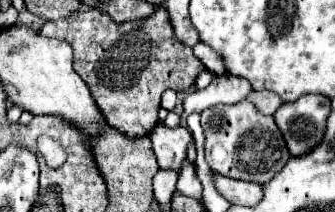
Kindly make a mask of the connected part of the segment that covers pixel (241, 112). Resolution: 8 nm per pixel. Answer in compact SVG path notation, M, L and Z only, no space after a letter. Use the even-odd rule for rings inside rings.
M249 100L225 106L217 104L201 112L201 126L205 130L205 158L213 172L237 180L265 184L289 160L283 134L279 132L273 116L261 114ZM253 132L253 138L245 138ZM261 134L261 136L259 136Z

